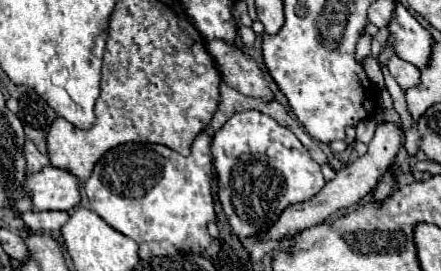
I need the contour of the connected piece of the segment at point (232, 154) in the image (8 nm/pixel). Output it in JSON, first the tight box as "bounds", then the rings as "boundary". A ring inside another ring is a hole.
{"bounds":[211,111,325,239],"boundary":[[[261,111],[235,113],[213,135],[211,153],[217,169],[217,195],[239,239],[255,237],[269,227],[285,207],[307,201],[325,185],[319,163],[313,161],[295,133]]]}

